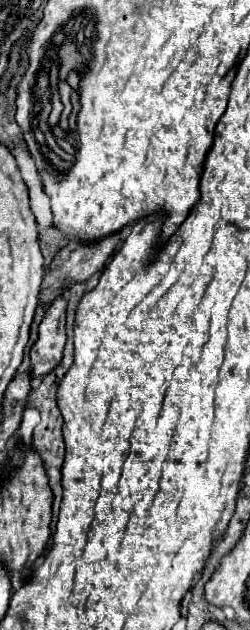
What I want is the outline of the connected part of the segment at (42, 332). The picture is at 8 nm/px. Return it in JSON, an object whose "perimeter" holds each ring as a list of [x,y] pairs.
{"perimeter":[[[65,296],[47,308],[39,326],[39,340],[31,348],[31,376],[45,376],[61,362],[65,346],[65,308]]]}

